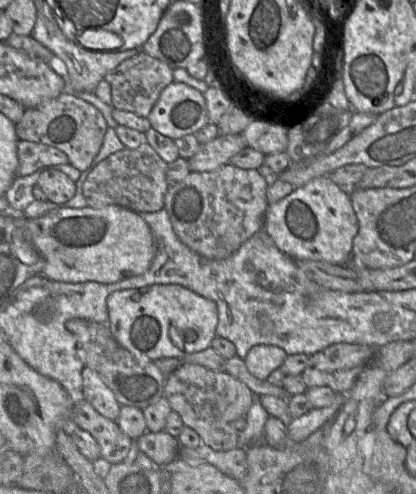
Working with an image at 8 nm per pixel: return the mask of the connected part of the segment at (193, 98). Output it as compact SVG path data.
M175 81L162 90L147 118L152 128L173 140L194 134L210 122L203 93Z

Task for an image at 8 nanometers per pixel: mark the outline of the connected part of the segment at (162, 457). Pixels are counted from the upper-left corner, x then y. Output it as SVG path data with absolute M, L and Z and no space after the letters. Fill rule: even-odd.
M148 430L134 440L136 450L146 454L158 465L165 465L178 457L179 441L164 430L149 432Z

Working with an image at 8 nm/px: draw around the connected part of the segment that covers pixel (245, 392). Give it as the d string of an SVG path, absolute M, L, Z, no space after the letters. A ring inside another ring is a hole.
M184 362L166 376L163 393L171 409L180 415L184 425L197 432L202 444L216 451L228 451L239 447L240 431L234 427L234 421L246 416L252 405L253 395L248 386L227 372Z

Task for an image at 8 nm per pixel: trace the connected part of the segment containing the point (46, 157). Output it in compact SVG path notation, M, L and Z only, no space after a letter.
M20 140L17 143L17 177L30 175L42 167L67 164L67 155L42 143Z

